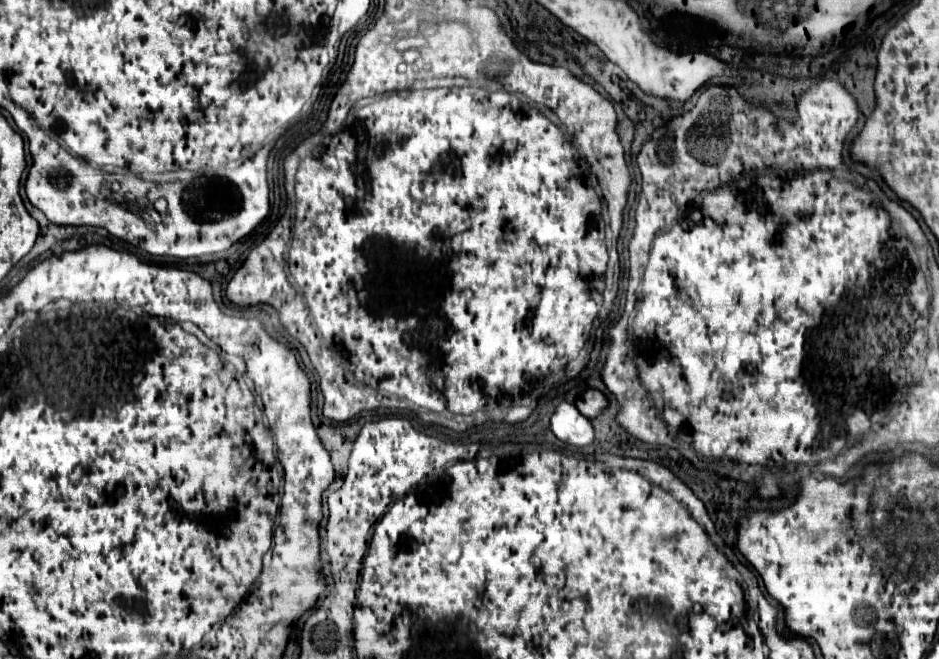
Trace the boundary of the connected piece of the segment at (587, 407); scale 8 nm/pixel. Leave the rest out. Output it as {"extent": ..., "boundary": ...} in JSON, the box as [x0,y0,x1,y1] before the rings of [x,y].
{"extent":[575,390,609,418],"boundary":[[[587,390],[577,402],[575,402],[577,410],[581,410],[581,414],[585,418],[597,418],[607,406],[609,406],[609,400],[605,394],[601,394],[599,390]]]}

